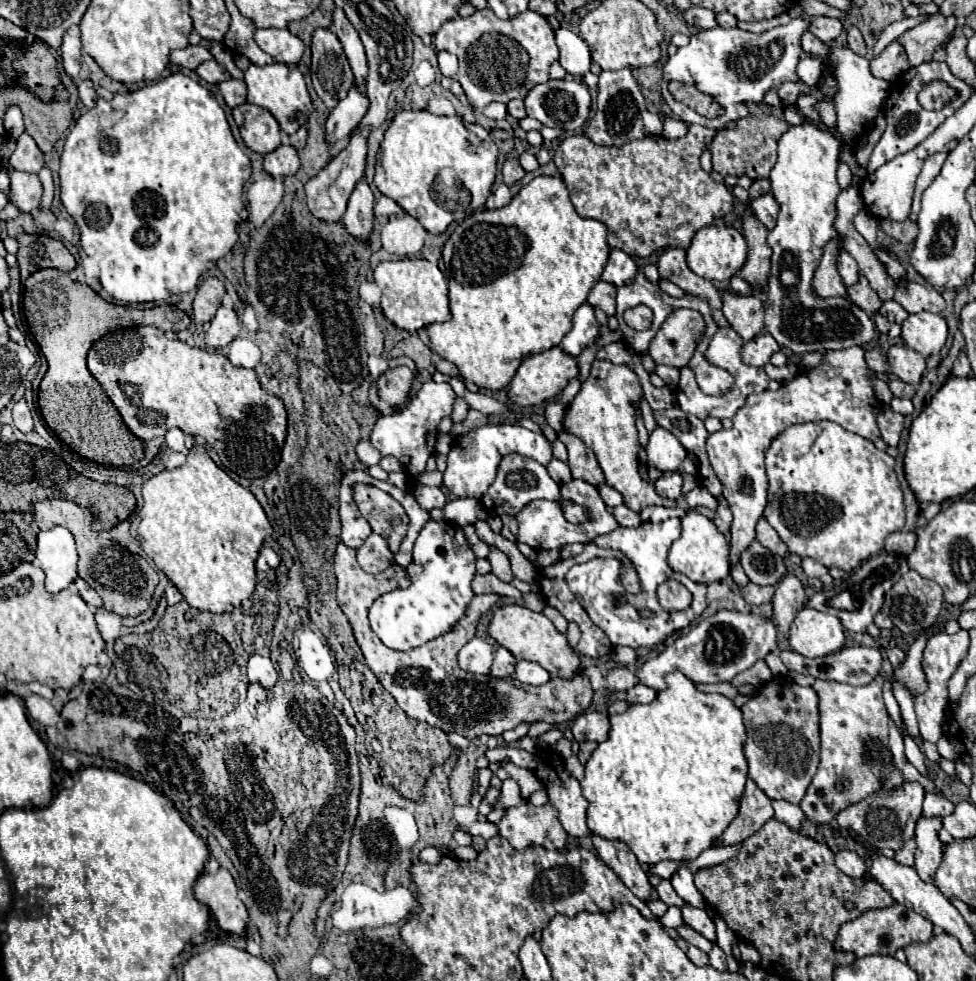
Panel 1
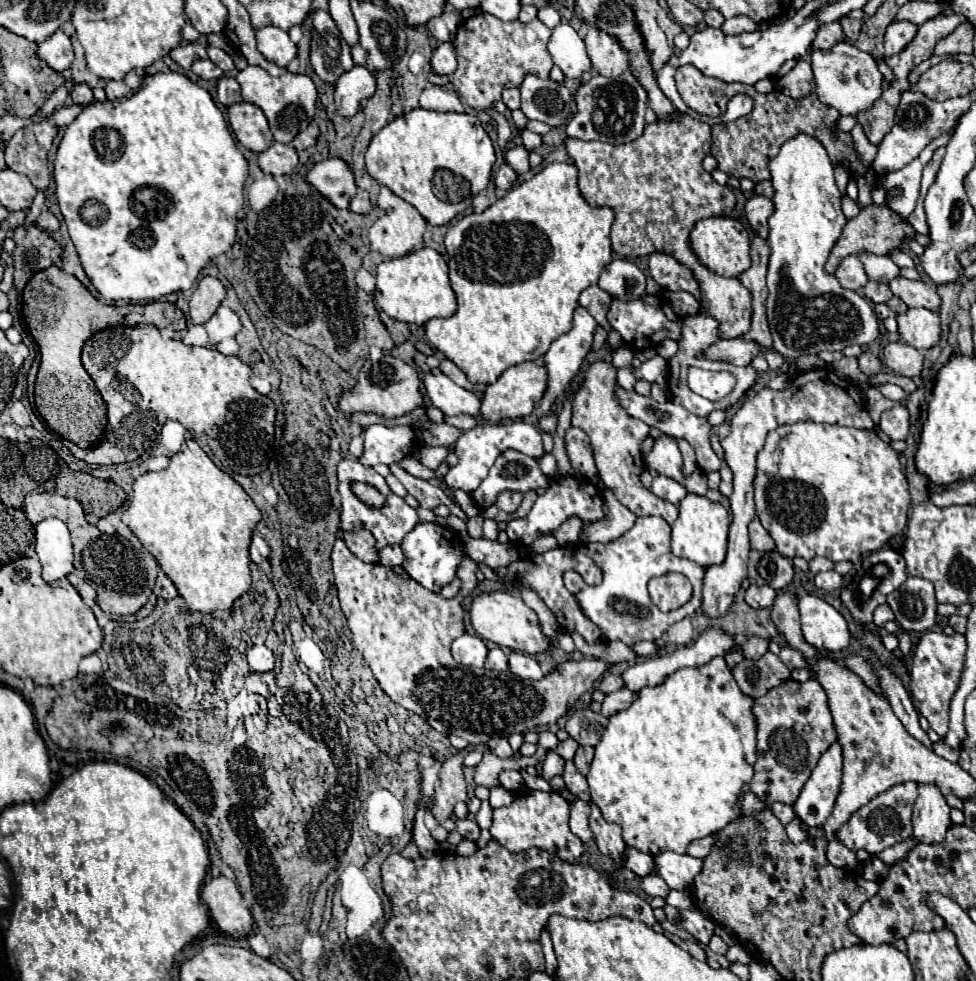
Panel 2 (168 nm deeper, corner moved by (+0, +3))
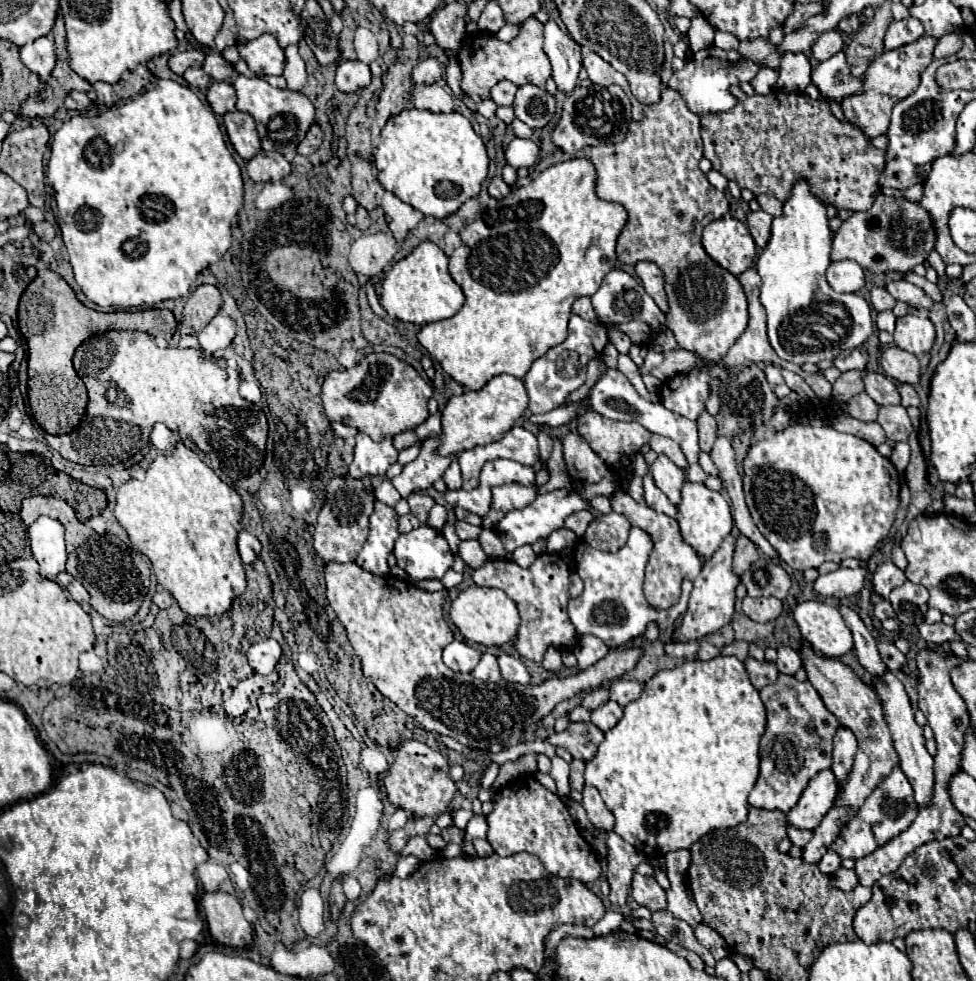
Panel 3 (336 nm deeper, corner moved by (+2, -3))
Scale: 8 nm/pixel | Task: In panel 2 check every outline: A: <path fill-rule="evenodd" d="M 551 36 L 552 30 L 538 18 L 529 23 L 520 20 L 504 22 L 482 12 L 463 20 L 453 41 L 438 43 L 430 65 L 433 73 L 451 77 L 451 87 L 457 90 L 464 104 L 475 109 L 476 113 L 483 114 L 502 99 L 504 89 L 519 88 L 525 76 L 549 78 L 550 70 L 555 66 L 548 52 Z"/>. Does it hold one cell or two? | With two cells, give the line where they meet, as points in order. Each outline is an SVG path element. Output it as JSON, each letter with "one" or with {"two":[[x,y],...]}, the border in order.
{"A":{"two":[[451,42],[456,58],[456,67],[451,77]]}}

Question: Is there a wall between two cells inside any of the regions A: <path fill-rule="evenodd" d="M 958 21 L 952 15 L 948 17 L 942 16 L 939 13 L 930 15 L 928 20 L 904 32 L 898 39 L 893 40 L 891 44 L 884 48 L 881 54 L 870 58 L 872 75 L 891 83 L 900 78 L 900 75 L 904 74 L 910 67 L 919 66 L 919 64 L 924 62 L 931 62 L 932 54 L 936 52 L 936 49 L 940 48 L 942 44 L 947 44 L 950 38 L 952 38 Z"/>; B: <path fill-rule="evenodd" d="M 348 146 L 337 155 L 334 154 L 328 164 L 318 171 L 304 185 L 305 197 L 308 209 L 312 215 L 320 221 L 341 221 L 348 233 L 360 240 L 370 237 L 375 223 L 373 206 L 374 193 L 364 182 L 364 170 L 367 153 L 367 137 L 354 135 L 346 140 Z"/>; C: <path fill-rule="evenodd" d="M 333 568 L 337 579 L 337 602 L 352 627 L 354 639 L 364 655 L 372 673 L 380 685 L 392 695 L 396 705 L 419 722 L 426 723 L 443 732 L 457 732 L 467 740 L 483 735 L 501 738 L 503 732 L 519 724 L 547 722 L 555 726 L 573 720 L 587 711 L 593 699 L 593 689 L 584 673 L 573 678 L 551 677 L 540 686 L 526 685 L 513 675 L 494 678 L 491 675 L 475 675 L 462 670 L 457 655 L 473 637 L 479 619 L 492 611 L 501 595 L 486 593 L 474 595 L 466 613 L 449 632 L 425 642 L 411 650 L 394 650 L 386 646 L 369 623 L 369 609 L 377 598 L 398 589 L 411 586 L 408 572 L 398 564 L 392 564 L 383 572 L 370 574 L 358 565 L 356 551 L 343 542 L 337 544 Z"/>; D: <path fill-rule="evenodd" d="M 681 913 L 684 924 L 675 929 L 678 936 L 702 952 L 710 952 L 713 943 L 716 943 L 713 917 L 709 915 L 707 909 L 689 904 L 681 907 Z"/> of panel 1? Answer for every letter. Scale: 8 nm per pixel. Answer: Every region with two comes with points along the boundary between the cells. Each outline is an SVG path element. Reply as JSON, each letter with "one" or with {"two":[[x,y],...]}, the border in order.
{"A":{"two":[[898,39],[904,48],[910,66]]},"B":{"two":[[362,179],[355,184],[349,194],[341,220]]},"C":"one","D":{"two":[[684,924],[703,935],[712,943]]}}

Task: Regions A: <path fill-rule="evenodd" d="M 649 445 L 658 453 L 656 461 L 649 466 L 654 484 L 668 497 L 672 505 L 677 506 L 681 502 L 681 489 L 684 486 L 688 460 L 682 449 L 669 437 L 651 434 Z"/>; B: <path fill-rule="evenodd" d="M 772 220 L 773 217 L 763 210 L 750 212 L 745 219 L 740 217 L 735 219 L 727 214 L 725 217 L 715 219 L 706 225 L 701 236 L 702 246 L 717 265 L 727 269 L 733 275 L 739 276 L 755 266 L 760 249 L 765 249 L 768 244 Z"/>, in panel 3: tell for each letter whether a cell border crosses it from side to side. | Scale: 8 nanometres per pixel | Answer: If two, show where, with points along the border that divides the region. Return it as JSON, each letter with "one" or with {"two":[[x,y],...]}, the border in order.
{"A":{"two":[[658,454],[667,456],[684,470]]},"B":{"two":[[744,219],[743,221],[759,249]]}}

